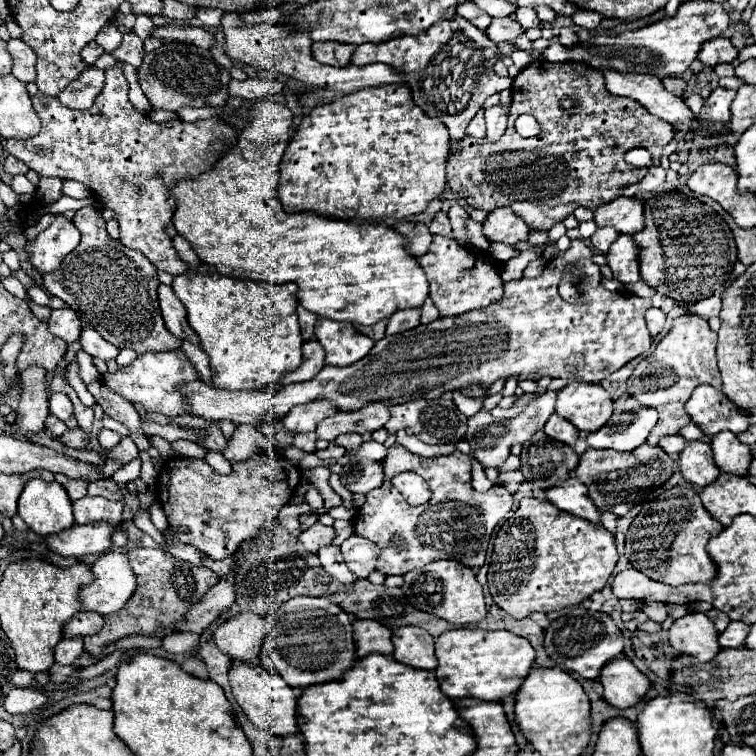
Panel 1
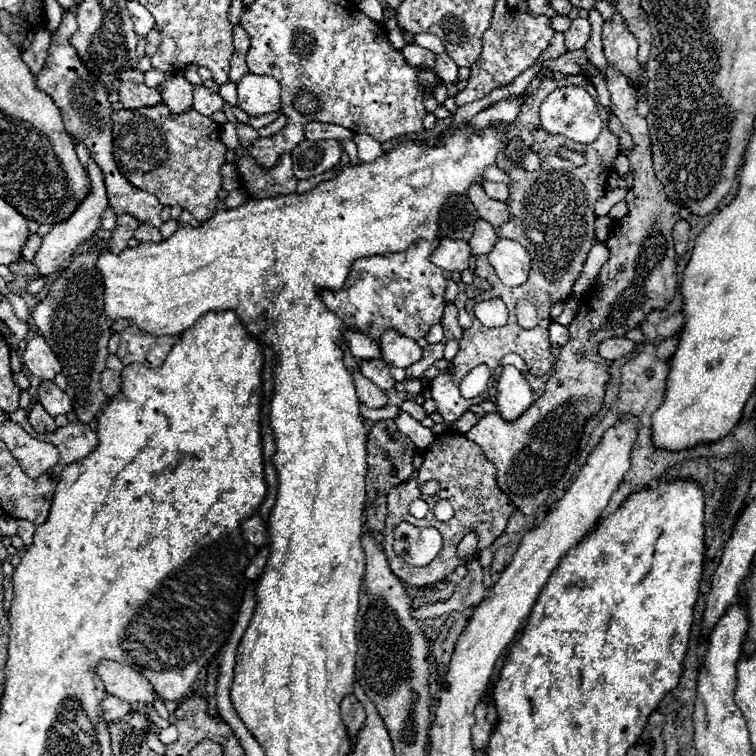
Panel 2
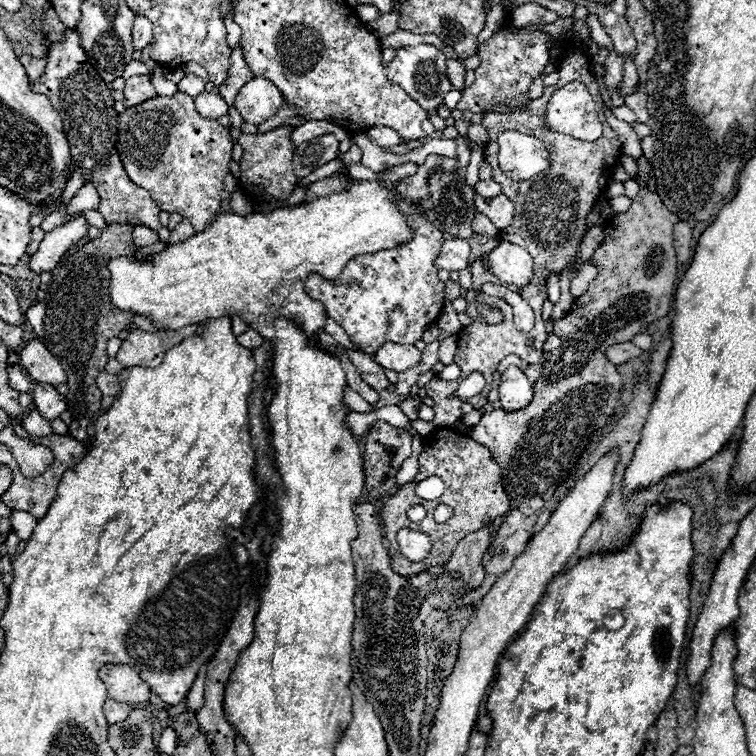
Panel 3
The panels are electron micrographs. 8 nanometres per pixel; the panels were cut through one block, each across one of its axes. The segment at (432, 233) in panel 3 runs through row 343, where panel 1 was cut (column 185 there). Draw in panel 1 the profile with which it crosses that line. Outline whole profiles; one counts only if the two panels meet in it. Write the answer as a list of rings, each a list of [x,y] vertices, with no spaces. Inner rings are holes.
[[[170,350],[170,352],[148,352],[138,356],[134,362],[130,362],[128,366],[116,370],[114,374],[104,372],[102,374],[102,382],[104,386],[108,386],[112,392],[120,394],[122,398],[126,398],[132,404],[142,404],[144,410],[148,414],[164,414],[168,418],[176,418],[176,416],[188,416],[190,414],[190,404],[186,400],[186,396],[182,394],[182,390],[178,390],[180,386],[198,380],[198,372],[192,366],[192,362],[188,360],[188,356],[182,350]]]

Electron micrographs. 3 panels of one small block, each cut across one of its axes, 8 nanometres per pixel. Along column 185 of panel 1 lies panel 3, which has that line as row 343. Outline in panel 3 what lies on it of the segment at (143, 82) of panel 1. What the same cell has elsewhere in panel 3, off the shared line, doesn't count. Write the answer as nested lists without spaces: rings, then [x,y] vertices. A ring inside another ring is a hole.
[[[110,224],[102,230],[102,234],[96,240],[86,242],[78,250],[74,250],[70,256],[64,258],[64,264],[60,264],[52,276],[52,282],[46,288],[46,298],[40,300],[36,306],[26,310],[26,320],[32,326],[38,340],[54,352],[54,356],[60,360],[60,364],[66,370],[66,384],[70,388],[68,392],[68,412],[72,414],[72,424],[68,424],[68,434],[74,440],[80,440],[82,444],[88,442],[88,426],[100,416],[102,406],[102,392],[96,386],[96,376],[104,370],[108,362],[106,354],[106,342],[114,336],[118,336],[122,330],[128,330],[132,326],[134,312],[118,310],[110,298],[110,272],[106,270],[108,260],[126,256],[134,260],[134,240],[132,240],[132,228],[130,224]]]

